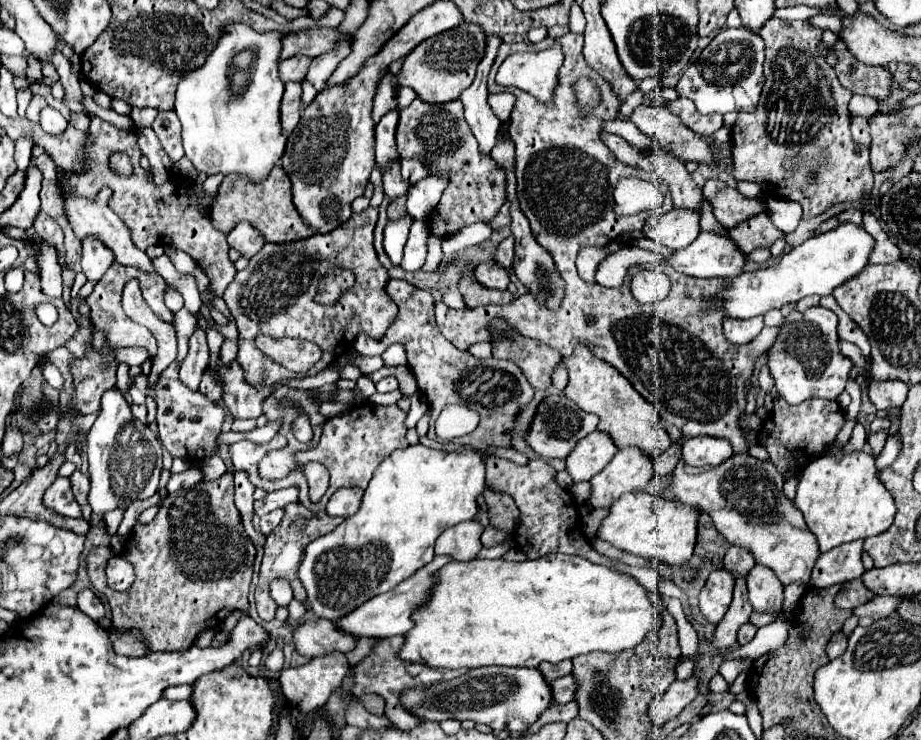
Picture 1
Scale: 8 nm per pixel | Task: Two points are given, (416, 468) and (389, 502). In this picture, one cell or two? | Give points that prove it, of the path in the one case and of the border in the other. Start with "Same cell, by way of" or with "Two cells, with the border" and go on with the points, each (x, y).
Same cell, by way of (407, 488)

